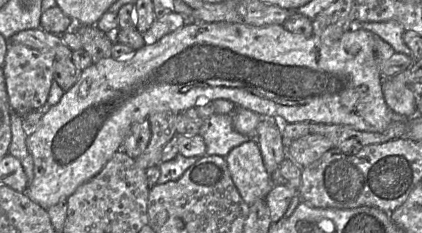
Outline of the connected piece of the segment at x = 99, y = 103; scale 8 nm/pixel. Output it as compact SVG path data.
M188 22L182 28L175 30L153 44L145 45L136 50L127 60L118 60L113 57L105 58L97 63L91 64L81 72L76 84L66 91L60 101L54 106L47 106L40 124L33 133L29 133L26 144L34 162L34 178L27 187L27 196L44 209L67 200L76 189L85 182L96 176L121 149L121 146L129 133L131 127L156 112L171 111L174 114L183 113L192 107L199 107L208 101L225 99L233 102L237 108L244 108L261 116L275 118L281 123L324 123L333 125L347 125L356 130L372 133L384 132L396 119L395 114L387 106L382 92L383 76L377 65L377 57L374 52L375 34L363 29L360 25L353 26L346 31L339 39L322 39L314 34L305 36L293 33L285 29L283 25L270 24L263 26L248 25L239 23L206 23Z

